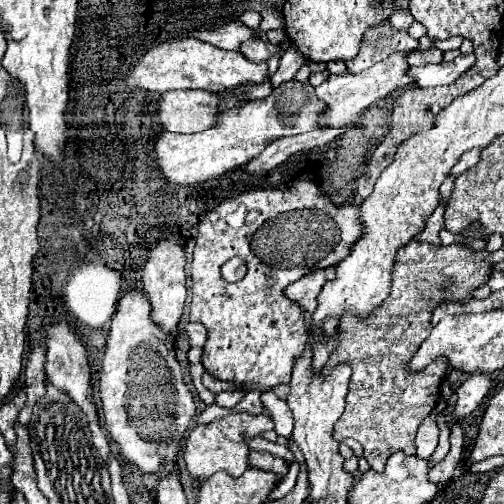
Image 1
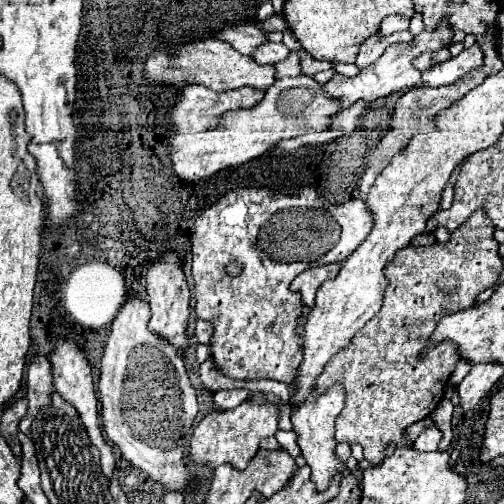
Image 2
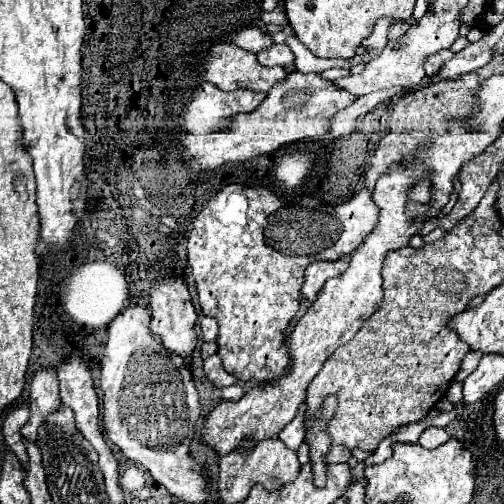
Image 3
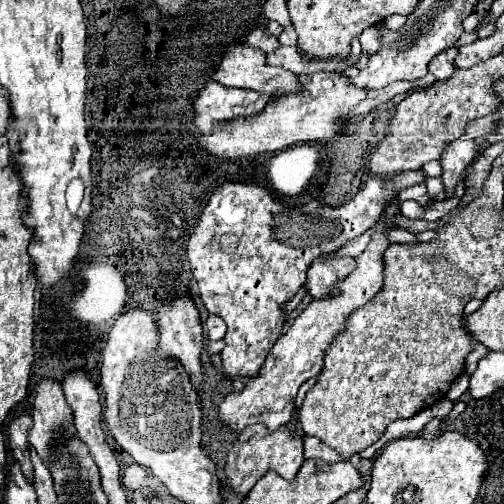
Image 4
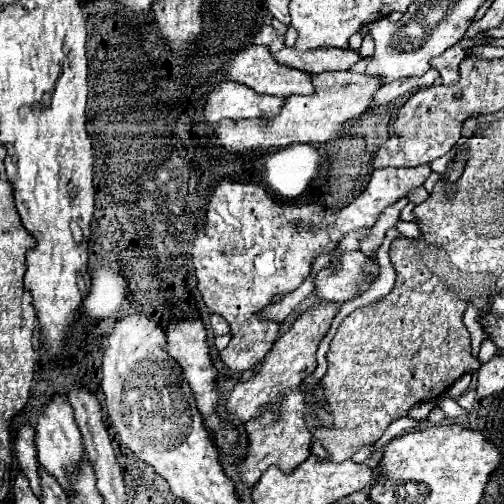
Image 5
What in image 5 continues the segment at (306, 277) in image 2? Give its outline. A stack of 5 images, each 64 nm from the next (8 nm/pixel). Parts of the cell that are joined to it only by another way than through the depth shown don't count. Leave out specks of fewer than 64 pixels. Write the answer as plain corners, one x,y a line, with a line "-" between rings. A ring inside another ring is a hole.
344,252
340,258
340,270
334,270
334,266
322,268
316,274
316,294
320,300
332,300
332,302
344,302
350,298
356,298
358,292
368,290
366,284
360,282
362,266
366,264
368,256
360,252

